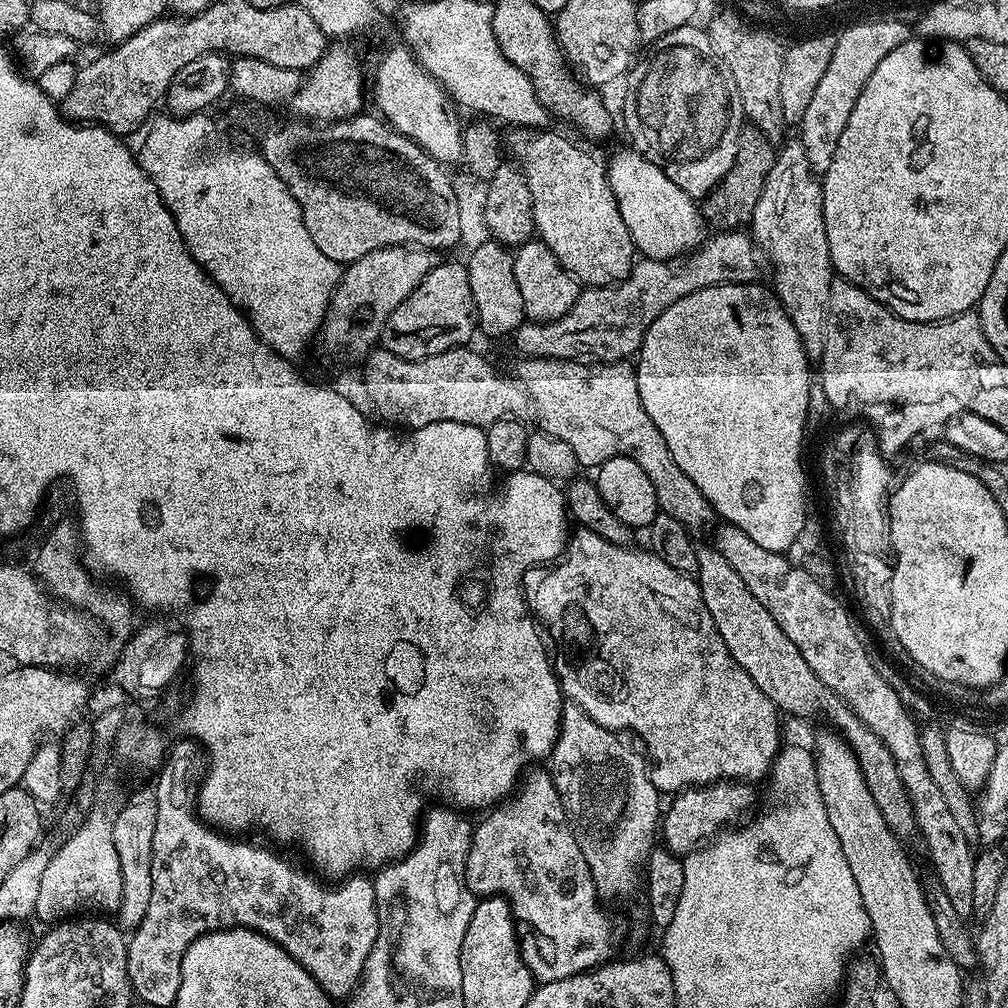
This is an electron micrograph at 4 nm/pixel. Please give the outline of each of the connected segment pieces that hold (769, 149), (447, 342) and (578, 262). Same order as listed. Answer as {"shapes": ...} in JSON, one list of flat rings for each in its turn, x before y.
{"shapes":[[[745,126,740,129,734,166,730,166,726,178,722,178,722,182,718,182,718,186,702,201,702,215,709,229,730,232,743,229,751,221,754,206,758,206,758,198,766,186,770,166,774,166,776,161,776,154,773,141,766,139,757,128]],[[445,261,433,267,426,278,418,282,415,290,393,310,390,318,386,318,384,329,380,332,380,344,398,358,421,360,469,343,477,326,467,265]],[[536,130,527,140,520,134,516,140,516,156,520,159,518,169,529,187,532,199,532,218,535,235,558,258,558,262,581,285,589,288,601,288,607,284,616,284,628,276,634,263,634,249,630,230,618,214,618,202,610,190,608,174,603,163,600,164,588,152,583,152,576,144,571,144,564,136,553,130]]]}

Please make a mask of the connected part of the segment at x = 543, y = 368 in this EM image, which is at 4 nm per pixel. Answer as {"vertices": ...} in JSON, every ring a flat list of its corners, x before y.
{"vertices":[[524,358,519,362,514,376,526,390,534,416,536,412,540,419,539,431,570,442,581,469,595,470,615,456,634,458,634,462,650,474,650,482,654,482,659,511,668,513,670,518,678,518,678,522,693,534,713,527,712,520,715,521,717,515,712,503,686,474,682,474,682,466,674,462,666,438,658,434,658,426,654,426,650,414,646,414,642,406,642,398,638,398,636,369,628,360,606,364]]}

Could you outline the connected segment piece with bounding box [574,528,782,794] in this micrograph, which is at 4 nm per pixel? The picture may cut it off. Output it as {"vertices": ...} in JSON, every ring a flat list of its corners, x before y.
{"vertices":[[580,528,574,538,578,542,579,548,584,551,584,557,590,566,592,596,596,600,594,614,596,624,600,624,598,639,602,638,606,641,608,656,613,656,616,658,616,663,620,664,625,682,632,672,640,674,630,689,632,704,640,704,640,714,656,714,656,720,664,720,664,728,662,728,662,732,666,736,664,744,672,746,672,750,660,752,650,761,648,776,654,782,654,786,661,794,675,794,684,791,685,788,701,784,715,784,721,780,757,782,756,780,762,779,764,775,765,779,773,771,774,761,782,748,782,743,780,744,781,713,770,702,770,698,766,698,766,694,762,694,762,690,758,690,758,686,754,686,754,678,750,678,750,674,746,674,746,670,742,670,742,666,738,666,738,662,734,662,730,650,726,650,726,642,722,642,722,638,718,634,718,626,714,626,714,618,710,618,710,610,706,610,706,602,702,602,699,584,693,577,674,570,674,566,670,566,667,562,662,562,662,558,658,558,651,550,639,552,636,546,611,544,606,542,606,538,598,538,598,534,585,528]]}

